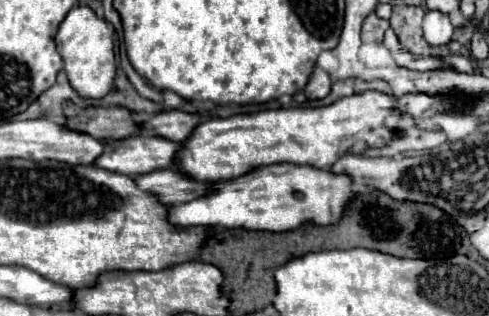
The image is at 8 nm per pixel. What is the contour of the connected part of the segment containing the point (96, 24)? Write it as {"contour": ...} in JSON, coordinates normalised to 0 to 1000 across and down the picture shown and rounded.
{"contour":[[[160,16],[147,22],[115,104],[115,155],[131,193],[131,225],[147,282],[184,313],[209,313],[229,282],[237,244],[237,193],[233,193],[233,98],[229,85],[204,60],[184,22]]]}

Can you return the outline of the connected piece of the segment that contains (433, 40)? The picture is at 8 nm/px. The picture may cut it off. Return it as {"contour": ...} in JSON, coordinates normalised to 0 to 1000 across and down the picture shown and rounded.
{"contour":[[[871,35],[863,92],[867,92],[867,123],[879,142],[916,142],[928,111],[928,85],[924,85],[916,47],[908,47],[900,35]]]}

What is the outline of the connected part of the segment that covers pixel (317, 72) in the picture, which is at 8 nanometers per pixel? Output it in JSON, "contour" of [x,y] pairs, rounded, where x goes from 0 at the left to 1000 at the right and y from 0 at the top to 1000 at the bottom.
{"contour":[[[646,212],[646,218],[638,225],[626,275],[622,275],[622,301],[626,301],[630,313],[658,313],[658,307],[671,301],[675,263],[679,263],[679,256],[675,256],[671,231],[658,225],[654,212]]]}

